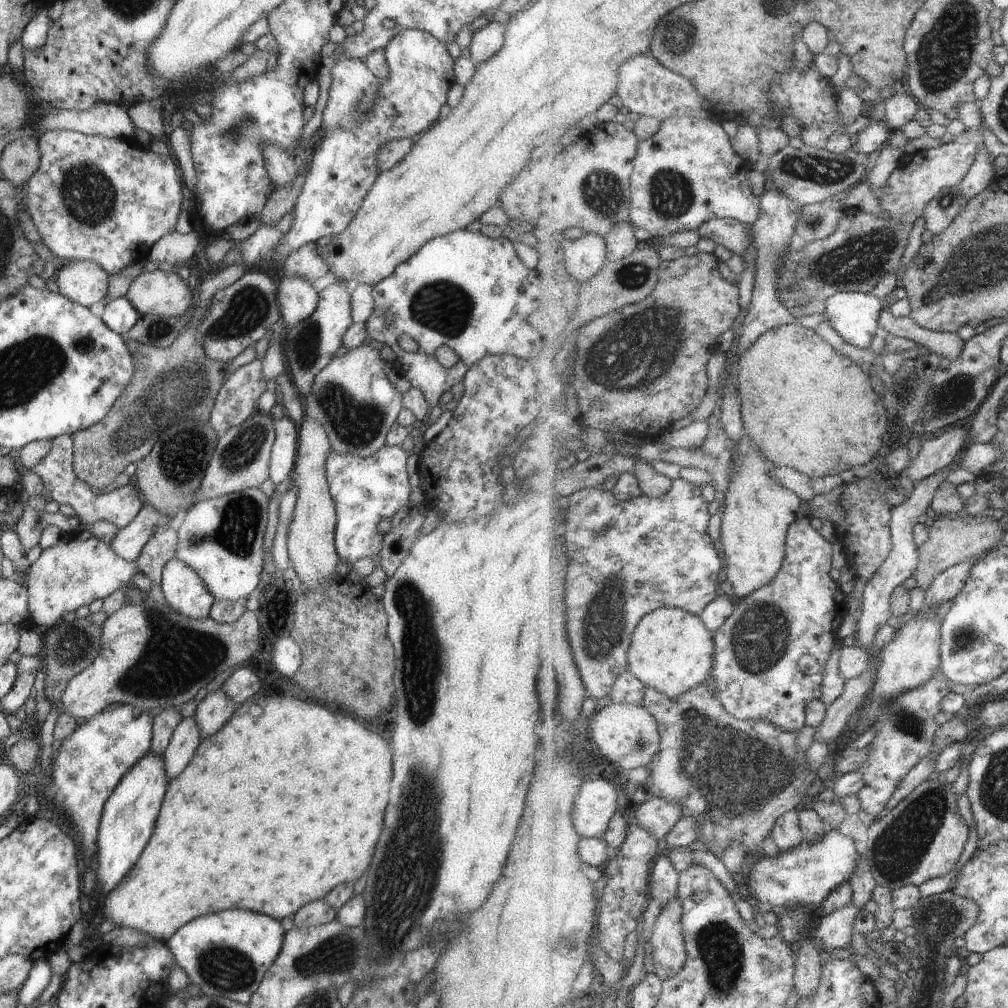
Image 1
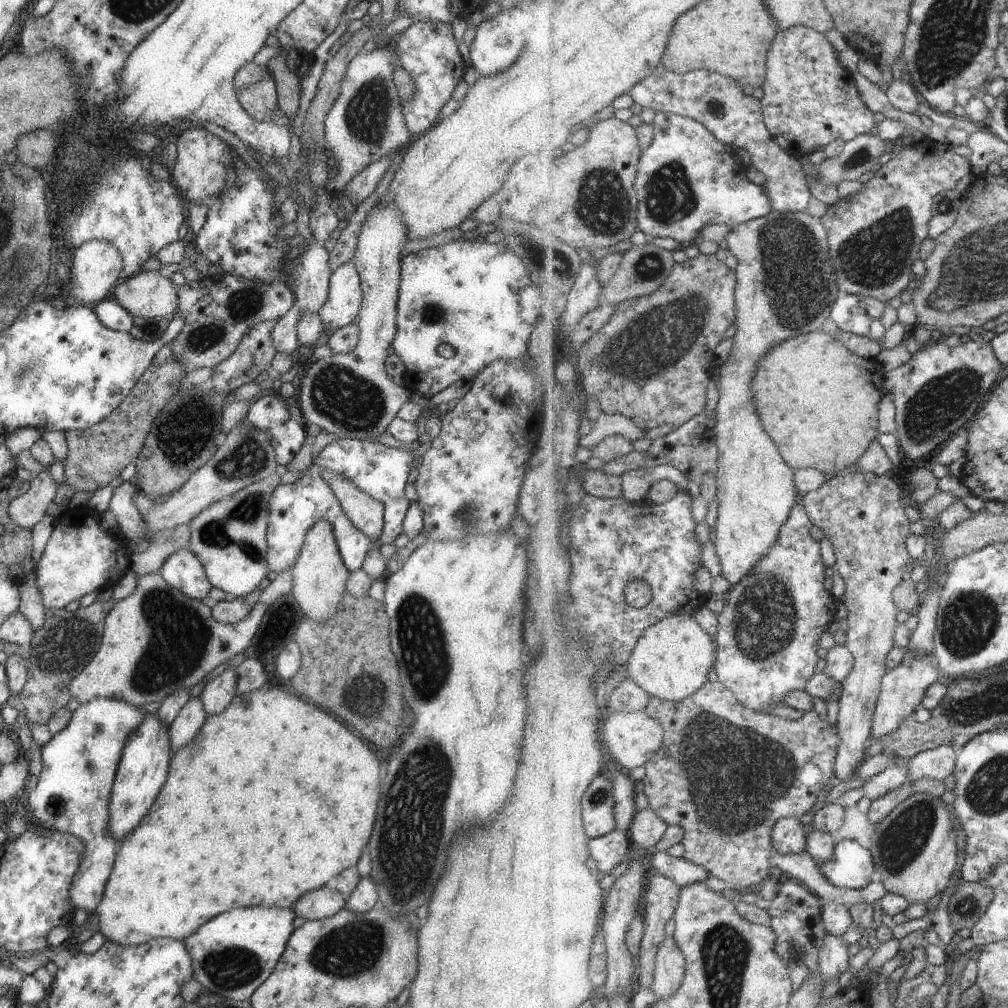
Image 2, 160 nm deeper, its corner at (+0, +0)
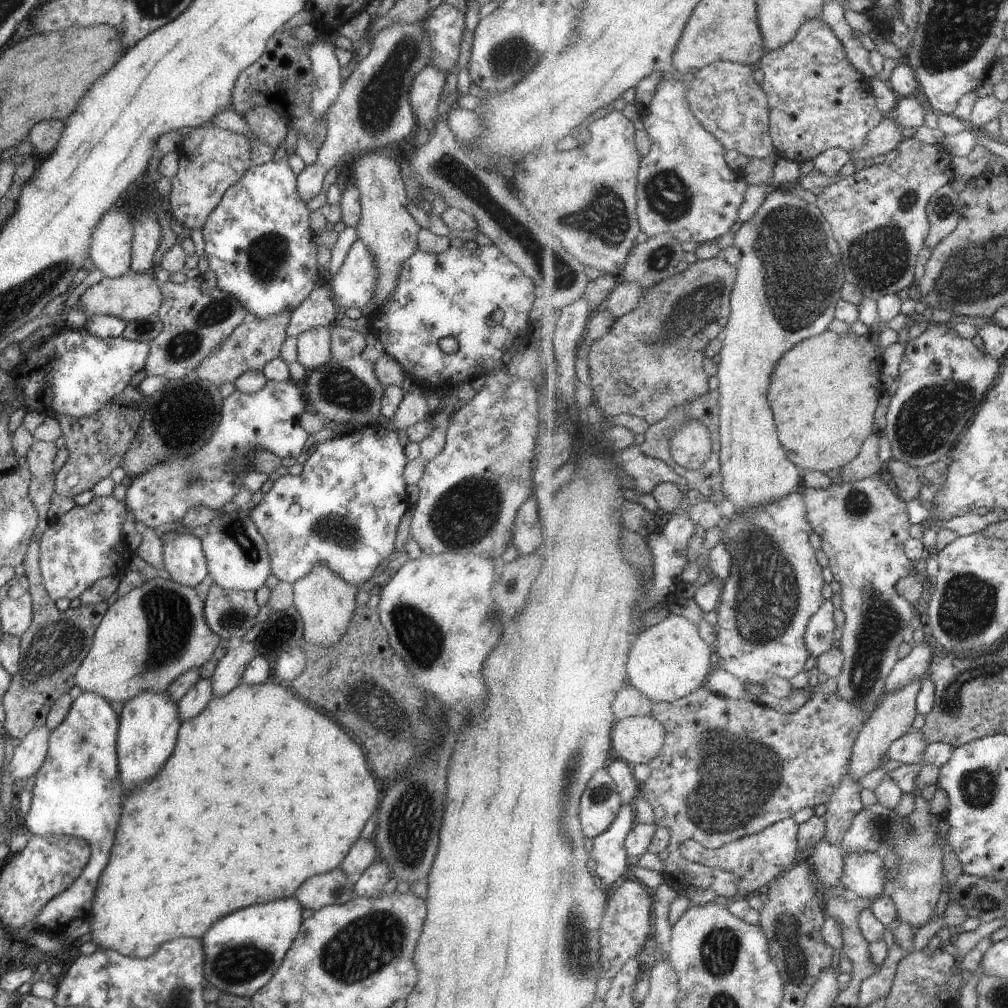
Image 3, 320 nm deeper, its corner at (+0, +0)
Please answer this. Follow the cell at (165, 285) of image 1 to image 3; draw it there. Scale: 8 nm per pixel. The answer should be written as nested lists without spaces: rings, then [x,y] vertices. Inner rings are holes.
[[[127,271],[121,276],[113,278],[103,277],[99,282],[85,289],[78,299],[80,309],[86,314],[86,320],[93,315],[115,317],[128,323],[135,319],[142,319],[155,315],[161,304],[159,283],[147,274]]]

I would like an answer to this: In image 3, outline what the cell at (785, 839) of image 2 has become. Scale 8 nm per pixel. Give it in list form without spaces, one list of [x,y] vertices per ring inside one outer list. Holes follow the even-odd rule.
[[[790,818],[718,849],[708,849],[696,840],[689,839],[682,844],[681,850],[687,860],[733,873],[738,877],[737,900],[747,900],[751,896],[766,891],[785,871],[789,871],[804,858],[798,848],[799,827],[800,825]]]

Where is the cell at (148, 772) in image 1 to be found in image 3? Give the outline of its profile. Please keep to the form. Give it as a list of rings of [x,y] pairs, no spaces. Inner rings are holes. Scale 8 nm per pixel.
[[[141,691],[123,703],[118,714],[116,759],[123,794],[149,780],[173,750],[180,725],[178,706],[165,691]]]

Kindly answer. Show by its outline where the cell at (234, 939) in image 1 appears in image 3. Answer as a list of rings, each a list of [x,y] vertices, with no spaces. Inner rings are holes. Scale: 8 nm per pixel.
[[[296,898],[251,904],[217,920],[202,936],[204,977],[222,993],[249,999],[275,974],[299,932],[302,906]]]

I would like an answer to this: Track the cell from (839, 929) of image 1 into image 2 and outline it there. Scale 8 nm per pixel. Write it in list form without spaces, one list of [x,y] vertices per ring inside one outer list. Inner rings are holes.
[[[827,934],[827,938],[823,942],[823,948],[821,948],[821,954],[819,954],[823,982],[829,983],[849,970],[847,966],[849,966],[849,958],[852,956],[847,952],[848,946],[849,944],[843,942],[842,936]]]

